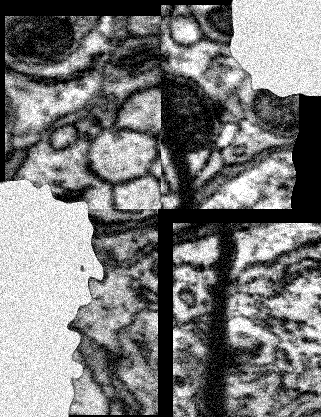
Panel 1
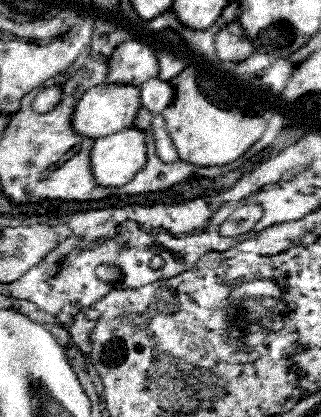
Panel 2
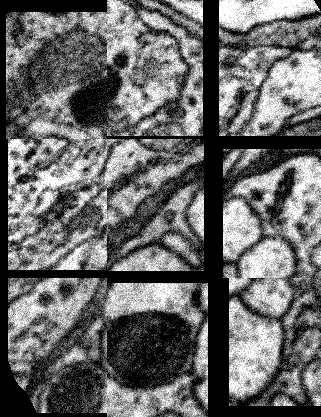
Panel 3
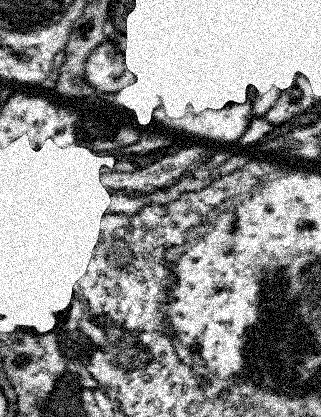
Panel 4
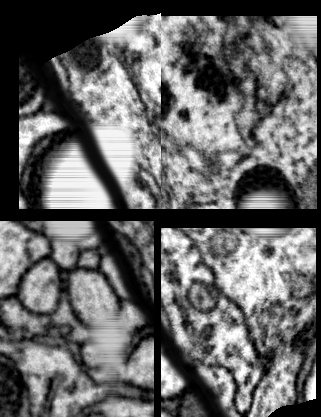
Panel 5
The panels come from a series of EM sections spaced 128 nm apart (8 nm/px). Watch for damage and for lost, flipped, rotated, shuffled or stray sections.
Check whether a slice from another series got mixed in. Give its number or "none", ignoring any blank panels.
none

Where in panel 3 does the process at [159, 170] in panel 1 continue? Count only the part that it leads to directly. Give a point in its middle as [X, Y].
[228, 273]

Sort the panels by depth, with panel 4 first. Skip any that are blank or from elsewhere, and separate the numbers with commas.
4, 5, 3, 2, 1

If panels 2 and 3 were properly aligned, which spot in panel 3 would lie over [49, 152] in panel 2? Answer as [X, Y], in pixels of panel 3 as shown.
[295, 206]

